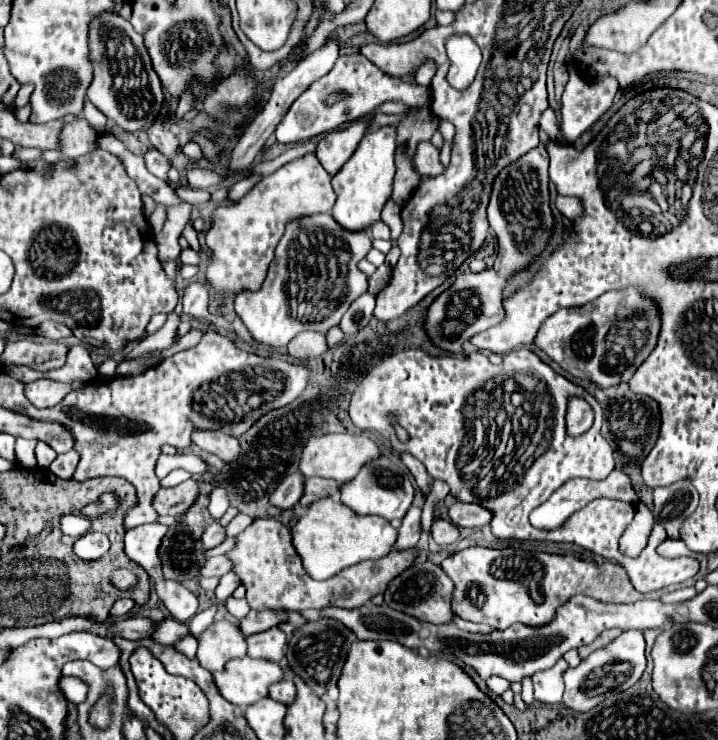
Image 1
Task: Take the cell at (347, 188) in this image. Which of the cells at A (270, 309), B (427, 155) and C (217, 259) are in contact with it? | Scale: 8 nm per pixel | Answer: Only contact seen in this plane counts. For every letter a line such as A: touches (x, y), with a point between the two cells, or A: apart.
A: touches (345, 229)
B: apart
C: touches (334, 192)

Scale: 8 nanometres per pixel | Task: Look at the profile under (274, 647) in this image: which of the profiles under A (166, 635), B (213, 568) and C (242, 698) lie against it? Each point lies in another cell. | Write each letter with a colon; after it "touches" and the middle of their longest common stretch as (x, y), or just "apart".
A: apart
B: apart
C: touches (263, 658)

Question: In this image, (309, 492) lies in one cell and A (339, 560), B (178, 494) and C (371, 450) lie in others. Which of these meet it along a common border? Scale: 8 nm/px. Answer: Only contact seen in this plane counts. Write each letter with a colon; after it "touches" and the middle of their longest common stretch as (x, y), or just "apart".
A: touches (322, 497)
B: apart
C: touches (323, 477)

